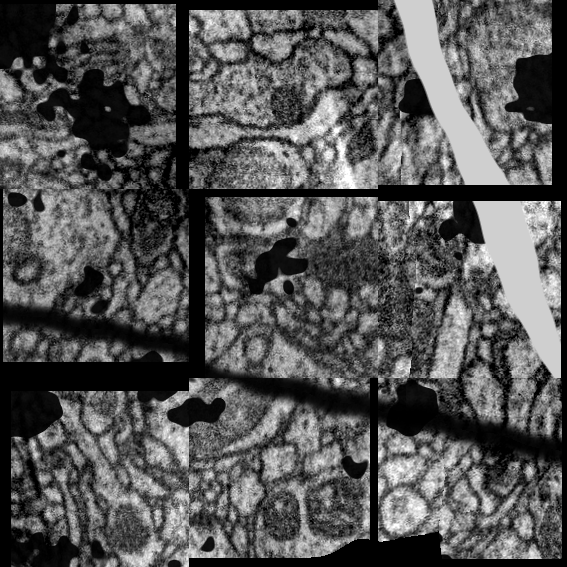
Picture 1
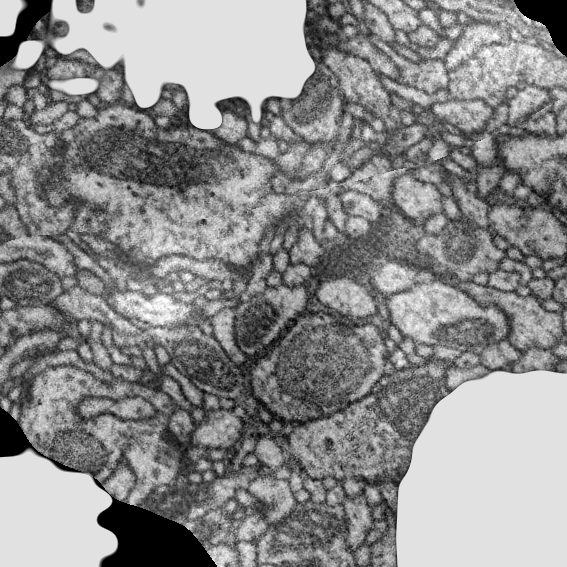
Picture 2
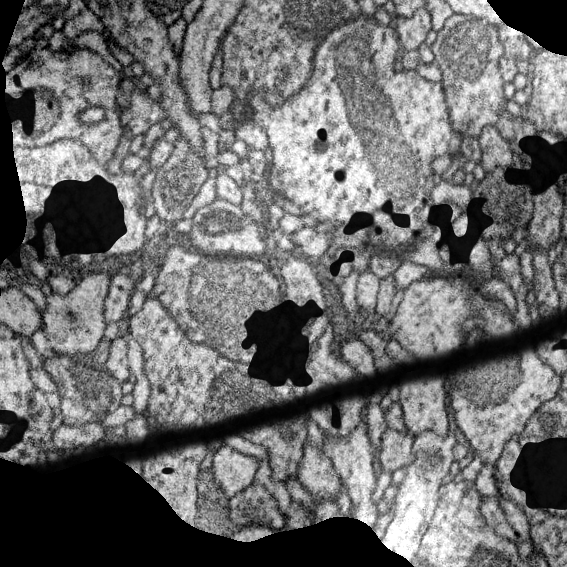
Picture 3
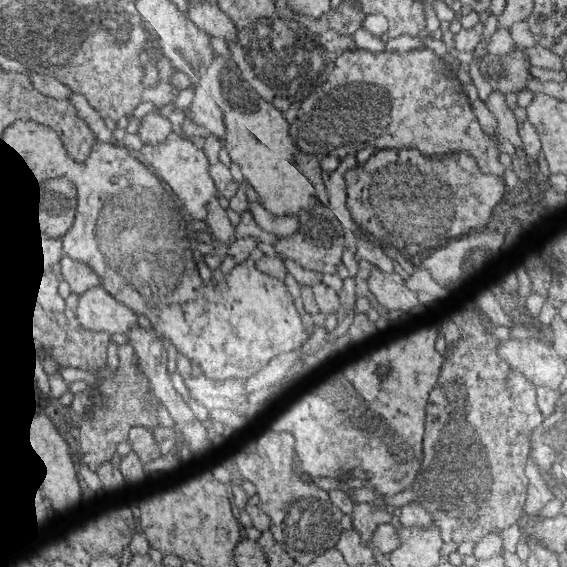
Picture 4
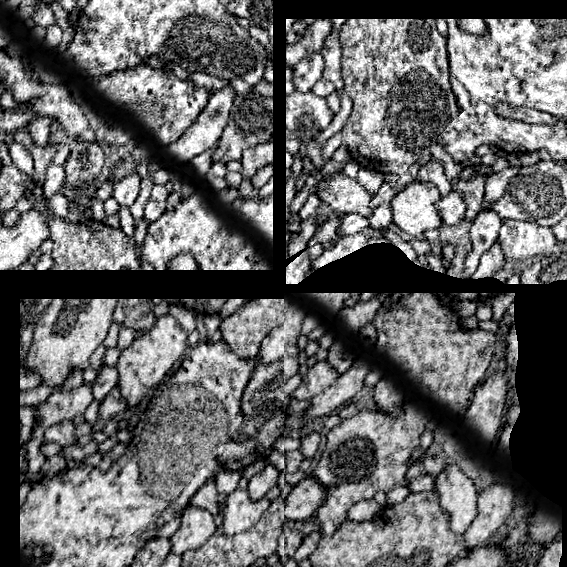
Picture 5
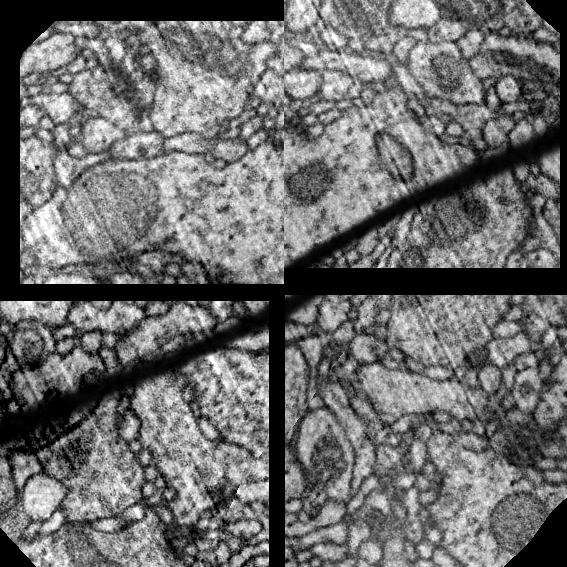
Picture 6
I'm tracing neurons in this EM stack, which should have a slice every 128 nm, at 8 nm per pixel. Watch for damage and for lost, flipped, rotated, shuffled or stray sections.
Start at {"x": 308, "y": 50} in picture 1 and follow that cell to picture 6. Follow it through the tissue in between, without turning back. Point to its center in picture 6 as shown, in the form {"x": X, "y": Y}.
{"x": 202, "y": 473}

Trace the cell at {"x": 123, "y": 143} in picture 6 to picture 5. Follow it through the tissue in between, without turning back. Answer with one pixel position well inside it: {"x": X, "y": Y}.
{"x": 145, "y": 566}

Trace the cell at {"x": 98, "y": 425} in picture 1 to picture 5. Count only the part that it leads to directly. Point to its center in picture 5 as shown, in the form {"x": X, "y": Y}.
{"x": 306, "y": 72}

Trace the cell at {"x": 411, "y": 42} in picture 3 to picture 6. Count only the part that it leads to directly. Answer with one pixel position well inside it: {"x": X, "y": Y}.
{"x": 495, "y": 134}

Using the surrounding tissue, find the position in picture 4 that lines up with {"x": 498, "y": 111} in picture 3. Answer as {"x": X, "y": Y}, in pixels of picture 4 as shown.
{"x": 248, "y": 468}

